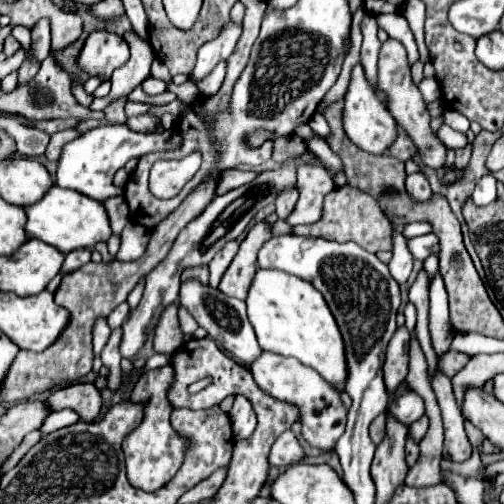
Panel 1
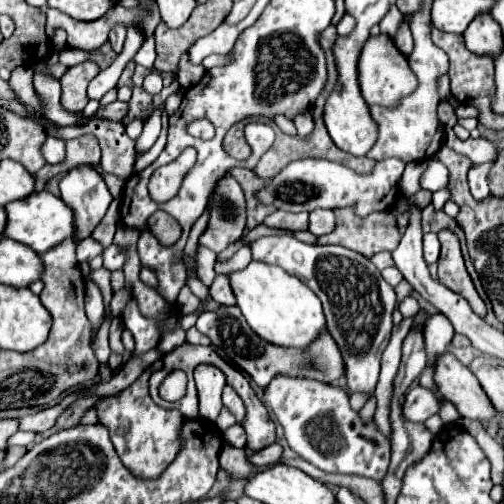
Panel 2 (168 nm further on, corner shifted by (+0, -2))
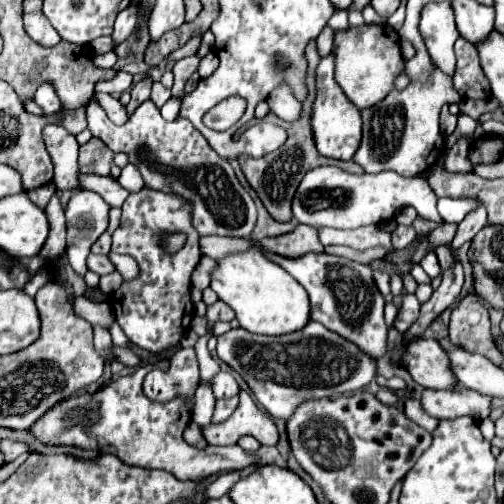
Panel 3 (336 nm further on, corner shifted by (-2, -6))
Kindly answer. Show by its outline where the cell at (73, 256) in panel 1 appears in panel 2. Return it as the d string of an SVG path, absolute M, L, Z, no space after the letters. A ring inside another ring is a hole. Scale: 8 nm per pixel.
M86 238L86 240L78 242L78 246L76 246L78 262L88 262L90 258L94 258L94 256L102 254L102 250L104 250L104 248L102 248L94 238Z

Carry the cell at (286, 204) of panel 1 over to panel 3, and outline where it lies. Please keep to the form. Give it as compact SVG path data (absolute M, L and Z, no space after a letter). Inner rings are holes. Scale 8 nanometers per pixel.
M298 224L292 232L280 234L280 236L270 236L262 238L260 246L276 252L280 256L302 256L304 252L322 252L324 246L318 240L316 228L308 224Z

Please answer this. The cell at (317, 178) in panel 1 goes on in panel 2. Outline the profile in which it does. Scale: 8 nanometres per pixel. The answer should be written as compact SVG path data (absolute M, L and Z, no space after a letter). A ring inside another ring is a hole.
M314 210L310 212L310 232L314 236L324 236L324 234L330 234L336 226L336 220L334 220L334 212L332 210Z

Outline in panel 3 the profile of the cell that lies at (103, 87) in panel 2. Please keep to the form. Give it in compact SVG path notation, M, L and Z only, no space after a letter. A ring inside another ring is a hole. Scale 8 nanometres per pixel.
M92 98L86 106L86 120L88 120L88 128L92 130L92 136L104 140L104 144L108 144L108 148L112 152L126 152L130 156L130 162L136 164L142 172L144 184L156 190L166 190L166 192L178 192L180 196L188 198L192 202L192 224L198 230L200 236L234 236L234 238L250 238L250 232L254 230L256 224L256 206L254 200L250 198L250 194L246 192L246 188L238 182L232 166L228 160L220 158L208 144L208 140L180 140L178 138L178 128L188 122L188 120L174 120L174 122L166 122L160 116L160 110L156 108L156 104L148 99L143 102L135 111L128 121L120 126L116 126L106 120L104 110L100 108L98 100Z

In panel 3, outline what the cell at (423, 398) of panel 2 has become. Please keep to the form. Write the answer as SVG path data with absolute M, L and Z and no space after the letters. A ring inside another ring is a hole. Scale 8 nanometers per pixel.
M470 388L462 390L424 390L422 392L422 408L426 414L444 420L458 416L472 418L488 418L490 414L490 396L480 396Z

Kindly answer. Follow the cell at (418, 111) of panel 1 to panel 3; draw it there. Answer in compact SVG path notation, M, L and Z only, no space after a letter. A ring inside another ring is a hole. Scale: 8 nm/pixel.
M348 26L346 30L336 32L332 50L336 52L336 80L344 88L344 94L360 110L384 100L394 90L394 82L404 68L404 58L400 54L400 38L394 30L386 26Z

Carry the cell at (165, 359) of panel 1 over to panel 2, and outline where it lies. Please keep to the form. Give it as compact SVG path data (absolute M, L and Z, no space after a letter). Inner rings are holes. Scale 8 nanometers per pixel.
M16 432L12 438L10 438L10 442L8 442L8 446L28 446L28 444L32 444L34 442L34 432Z

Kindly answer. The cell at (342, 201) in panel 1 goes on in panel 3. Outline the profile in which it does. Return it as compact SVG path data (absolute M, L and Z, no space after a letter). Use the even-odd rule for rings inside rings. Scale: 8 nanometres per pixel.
M396 224L394 232L392 232L392 246L394 246L396 250L402 250L402 248L406 248L414 238L416 238L416 232L414 232L412 226L400 226L400 224Z

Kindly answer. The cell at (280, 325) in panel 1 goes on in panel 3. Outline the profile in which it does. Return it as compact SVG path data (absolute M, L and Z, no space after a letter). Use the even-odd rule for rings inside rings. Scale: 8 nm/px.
M258 250L218 260L218 268L212 274L212 290L236 312L240 326L254 334L282 336L298 332L310 322L310 298L304 286L278 264L270 264Z

